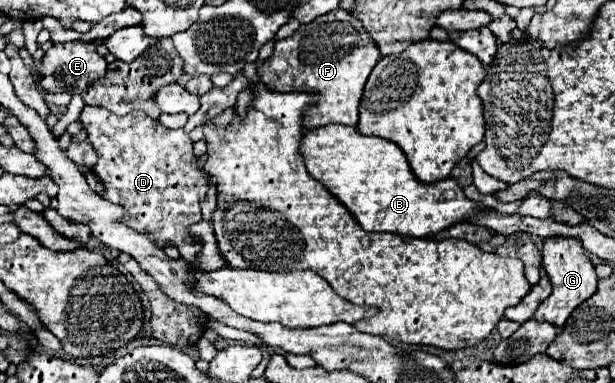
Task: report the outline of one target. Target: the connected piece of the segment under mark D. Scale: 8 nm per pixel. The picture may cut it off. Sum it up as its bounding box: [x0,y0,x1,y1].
[80,106,208,264]

